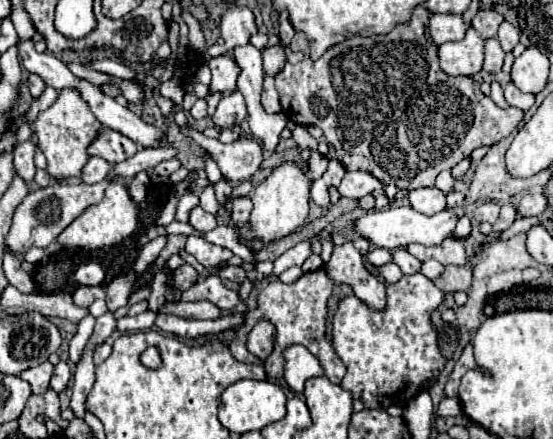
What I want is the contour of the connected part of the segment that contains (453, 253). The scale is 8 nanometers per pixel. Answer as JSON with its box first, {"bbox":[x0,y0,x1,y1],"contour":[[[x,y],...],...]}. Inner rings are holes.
{"bbox":[406,236,466,266],"contour":[[[448,236],[440,246],[418,246],[418,244],[410,244],[406,248],[412,256],[416,256],[420,262],[424,262],[426,258],[434,258],[440,264],[448,266],[448,264],[464,264],[466,262],[466,250],[464,250],[464,242]]]}

